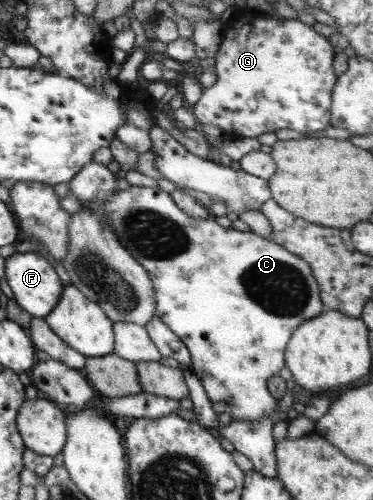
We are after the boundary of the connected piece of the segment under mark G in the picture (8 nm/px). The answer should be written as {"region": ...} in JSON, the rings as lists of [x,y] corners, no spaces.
{"region":[[[242,16],[232,17],[228,30],[223,32],[223,40],[216,54],[214,70],[216,84],[202,91],[200,100],[194,104],[195,120],[220,128],[224,138],[257,138],[266,132],[276,132],[282,128],[296,130],[303,135],[321,135],[331,125],[331,98],[337,76],[334,71],[334,50],[327,38],[317,34],[313,25],[294,19],[252,18],[242,24]]]}

